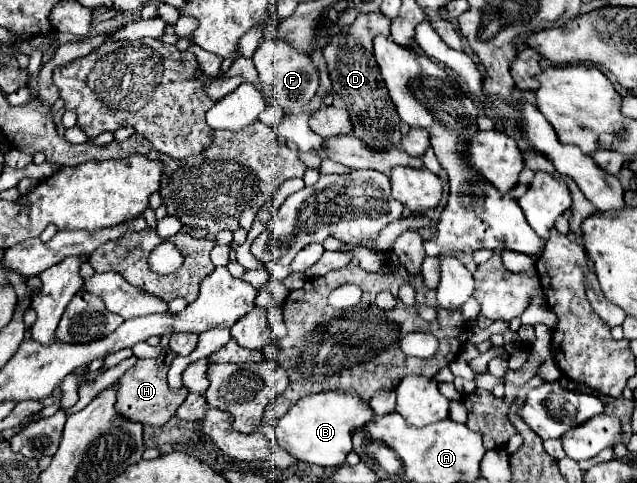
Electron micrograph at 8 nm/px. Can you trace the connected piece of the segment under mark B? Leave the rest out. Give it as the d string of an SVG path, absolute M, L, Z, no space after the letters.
M324 391L294 403L288 409L288 413L282 419L278 419L274 427L274 439L298 461L320 467L338 467L346 461L346 455L352 451L352 431L372 421L372 417L374 411L370 409L370 405L360 401L356 393Z

